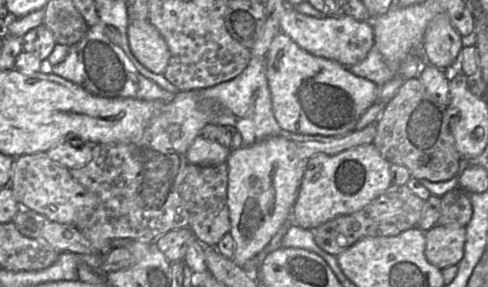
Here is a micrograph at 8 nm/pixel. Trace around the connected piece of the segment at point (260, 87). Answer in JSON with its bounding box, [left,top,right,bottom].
[195,57,281,147]

